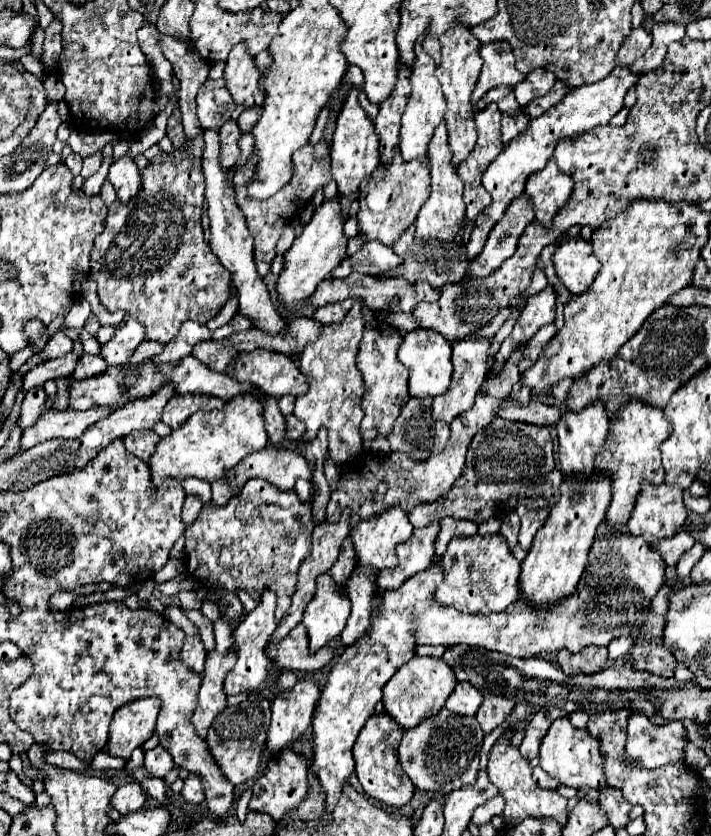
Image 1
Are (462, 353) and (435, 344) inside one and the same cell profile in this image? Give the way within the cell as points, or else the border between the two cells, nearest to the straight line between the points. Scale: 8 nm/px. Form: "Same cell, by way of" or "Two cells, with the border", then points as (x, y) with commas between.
Two cells, with the border (432, 399), (444, 394), (449, 389), (454, 370), (452, 345)

